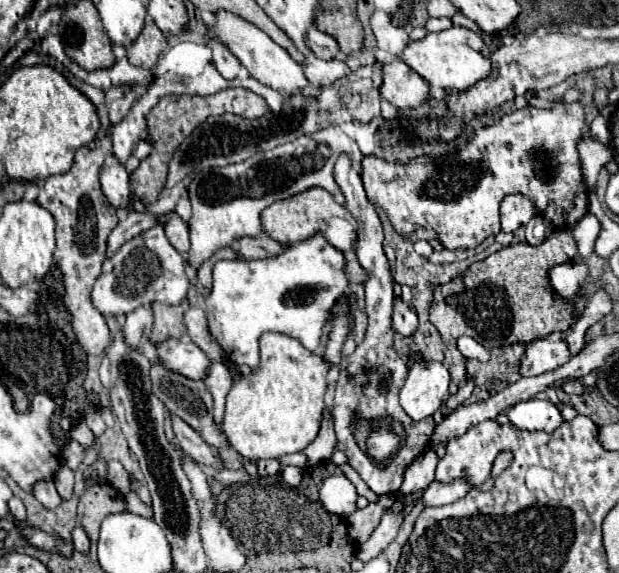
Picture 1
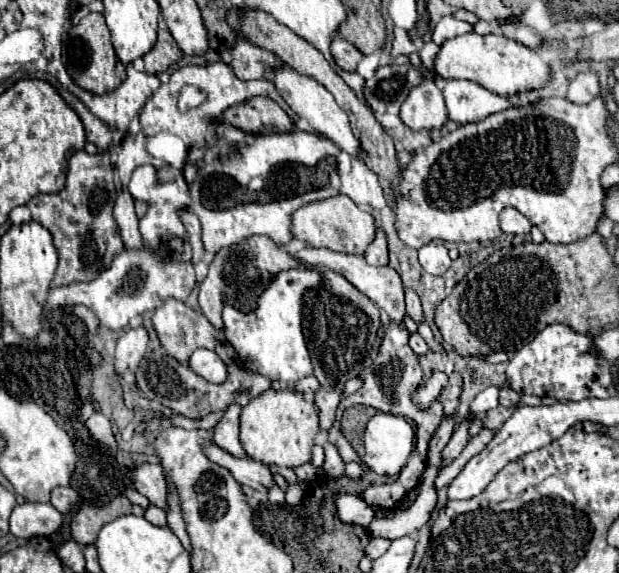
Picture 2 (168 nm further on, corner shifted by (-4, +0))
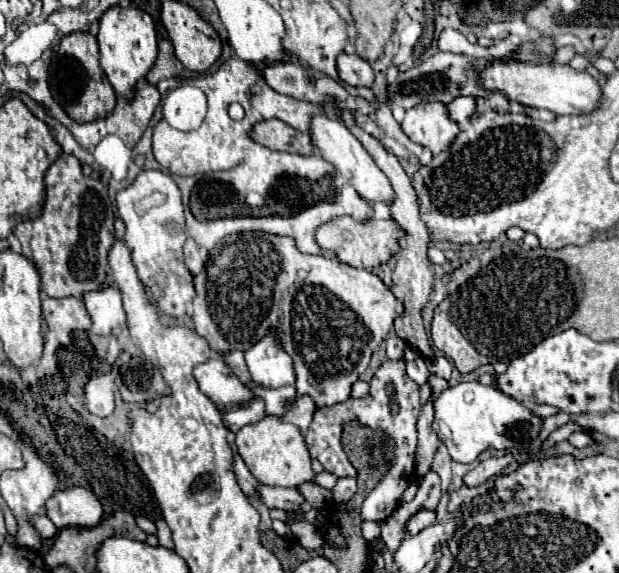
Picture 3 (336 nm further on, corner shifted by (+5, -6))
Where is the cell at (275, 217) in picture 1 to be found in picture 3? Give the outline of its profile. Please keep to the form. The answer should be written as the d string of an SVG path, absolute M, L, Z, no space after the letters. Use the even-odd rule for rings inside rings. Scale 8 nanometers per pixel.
M338 215L338 217L322 223L316 229L314 237L322 251L332 251L342 263L360 267L360 269L372 269L380 263L386 263L398 251L396 241L400 237L400 227L392 219L384 219L384 221L368 219L368 221L358 223L356 219L352 219L348 215Z

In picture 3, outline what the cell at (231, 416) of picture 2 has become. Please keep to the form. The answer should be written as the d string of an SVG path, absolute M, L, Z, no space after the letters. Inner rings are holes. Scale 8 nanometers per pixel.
M234 449L234 475L238 479L238 485L242 487L242 491L248 495L248 497L254 497L256 495L256 485L258 481L252 477L252 473L248 471L248 467L244 465L242 457L236 453Z

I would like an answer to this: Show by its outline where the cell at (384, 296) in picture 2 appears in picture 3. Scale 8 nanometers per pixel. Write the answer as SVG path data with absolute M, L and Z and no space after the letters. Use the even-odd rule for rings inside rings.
M390 331L388 339L386 339L386 355L388 355L390 359L402 357L402 355L404 355L404 345L406 345L406 343L402 343L402 339L398 339L398 335L396 335L394 331Z

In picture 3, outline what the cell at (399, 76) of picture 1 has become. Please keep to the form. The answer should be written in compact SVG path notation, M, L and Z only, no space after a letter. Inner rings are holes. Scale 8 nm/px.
M420 103L418 107L408 109L400 125L414 143L432 149L432 153L450 147L460 131L460 127L446 115L442 103Z

